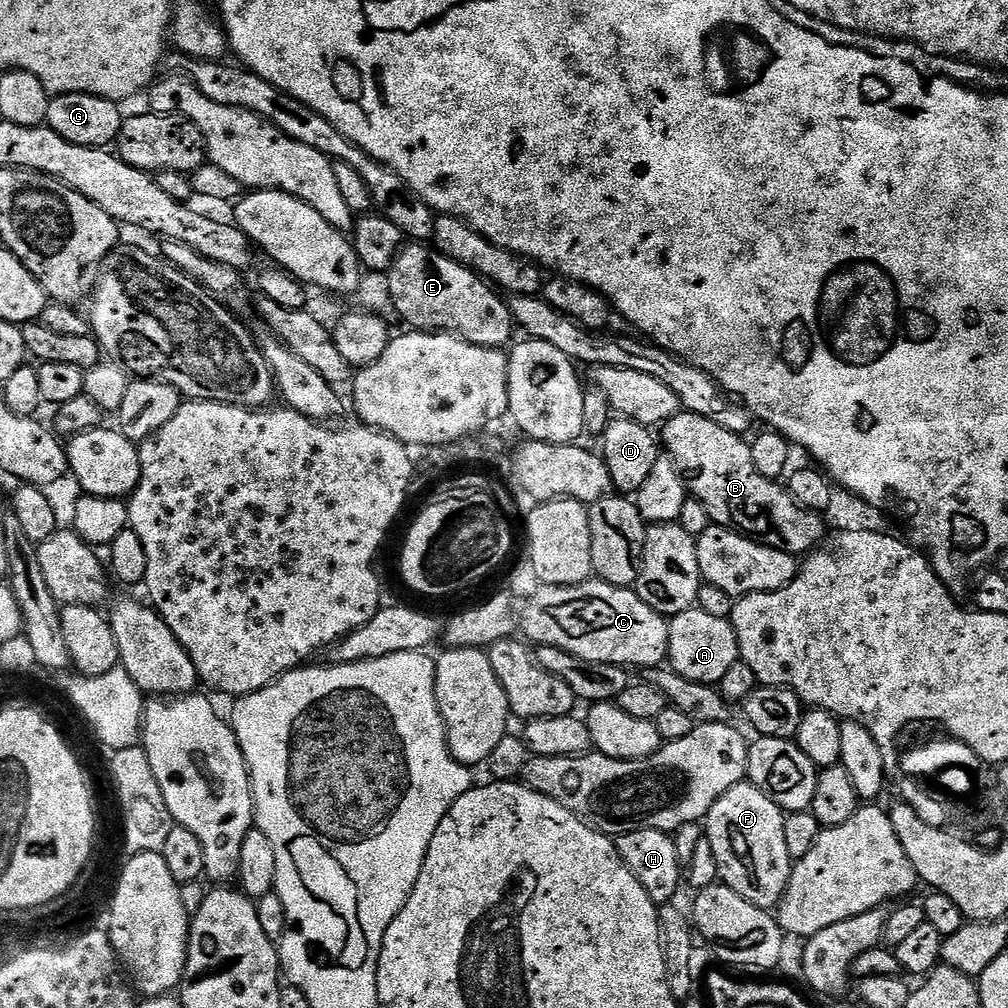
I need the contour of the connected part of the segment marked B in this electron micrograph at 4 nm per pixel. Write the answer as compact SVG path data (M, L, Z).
M681 410L662 425L662 444L683 476L687 491L704 503L711 523L735 528L762 544L793 554L807 554L823 541L823 519L801 508L780 480L758 474L751 443L741 433L726 430L702 414Z

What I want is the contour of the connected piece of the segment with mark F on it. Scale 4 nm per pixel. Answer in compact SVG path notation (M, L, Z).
M751 782L726 790L706 817L706 839L718 862L719 879L759 908L775 909L792 877L794 861L786 851L784 818L782 809Z

